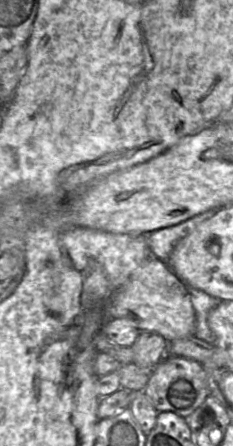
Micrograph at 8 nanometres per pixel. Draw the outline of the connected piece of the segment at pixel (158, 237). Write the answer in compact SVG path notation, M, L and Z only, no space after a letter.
M209 210L179 224L150 232L146 235L146 241L152 254L159 260L167 261L178 241L192 233L199 224L214 214L216 210Z

